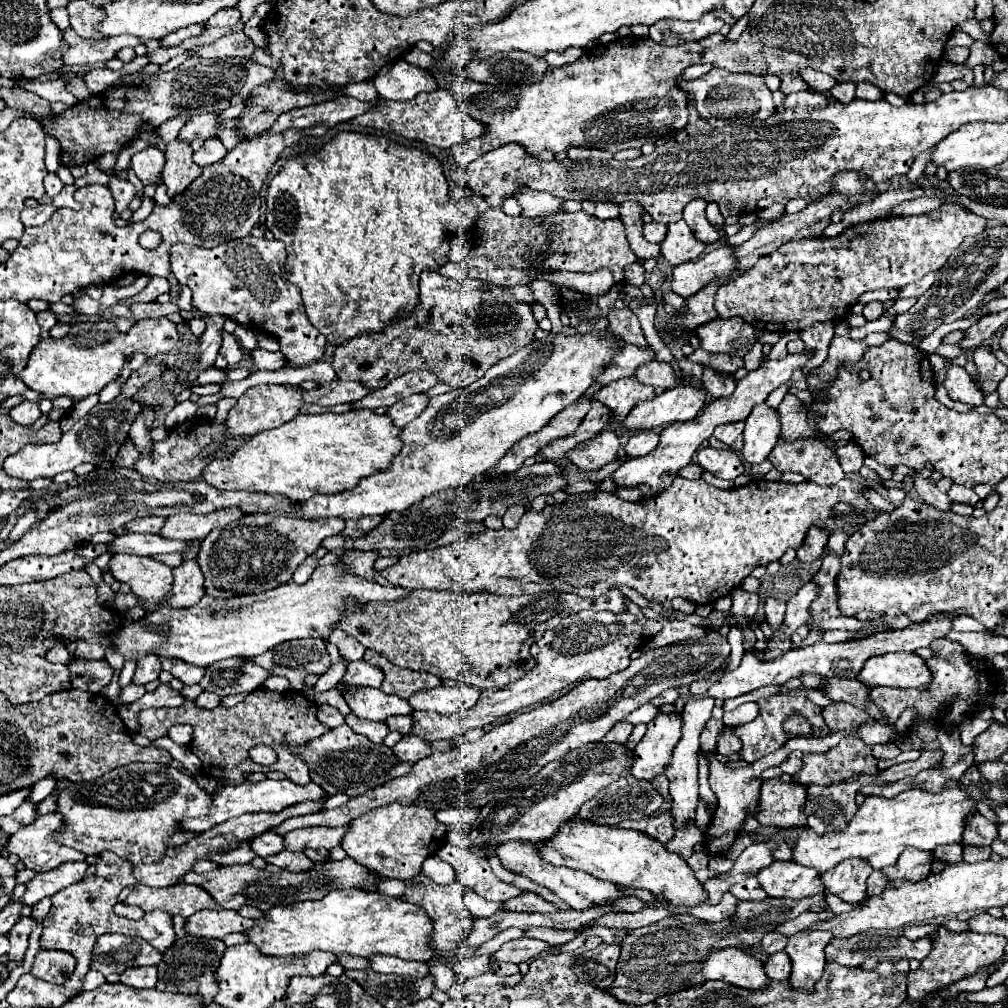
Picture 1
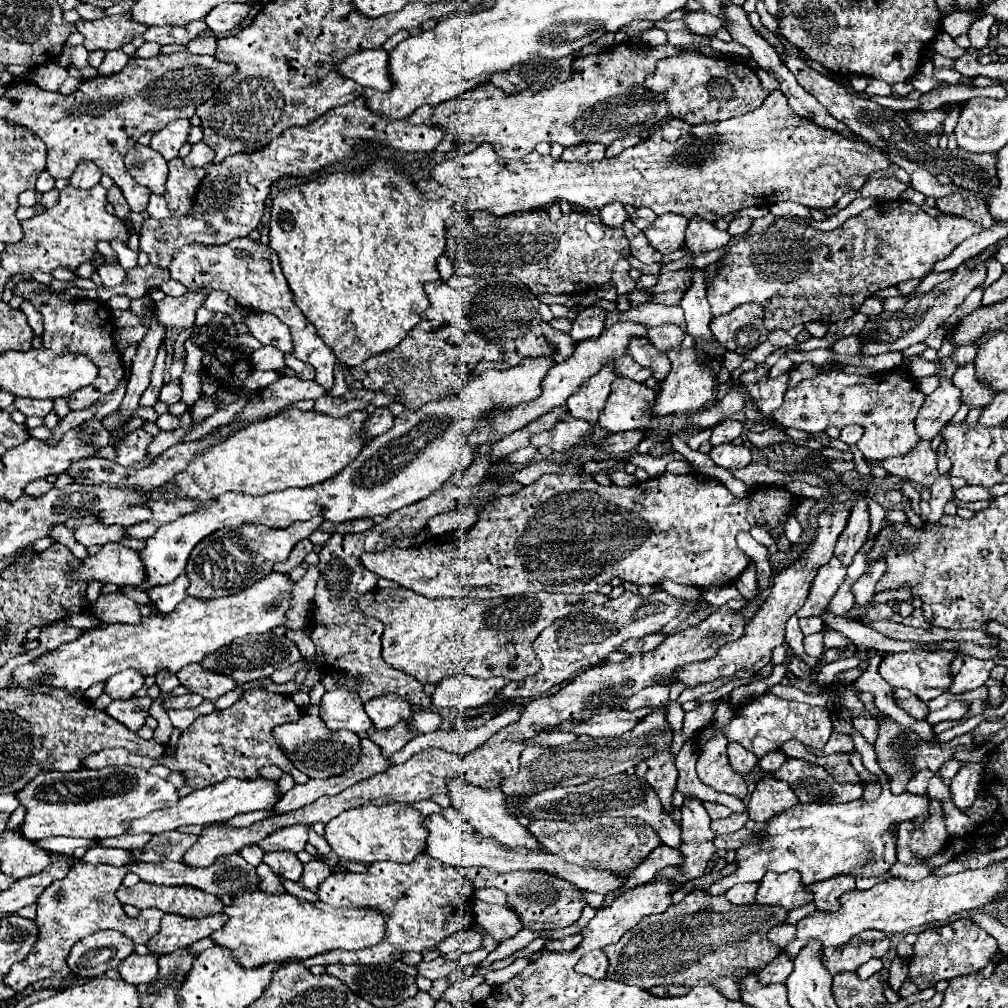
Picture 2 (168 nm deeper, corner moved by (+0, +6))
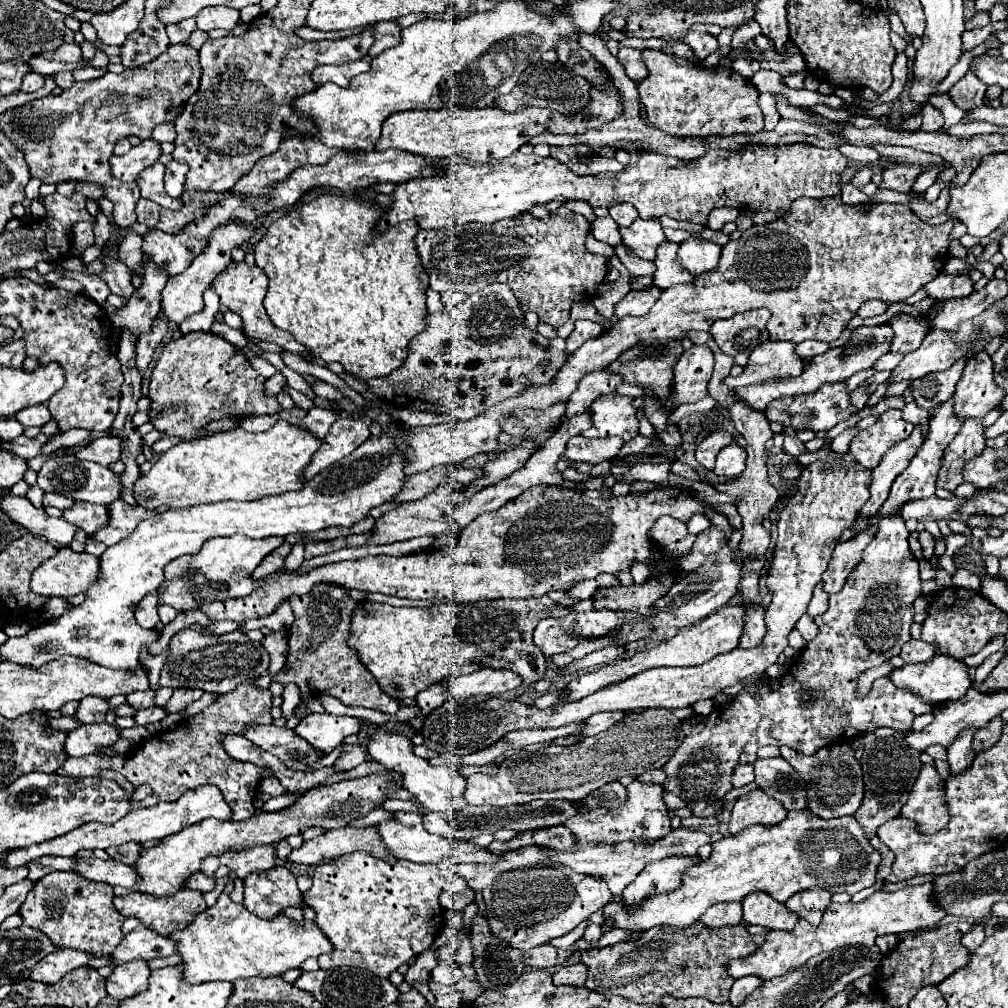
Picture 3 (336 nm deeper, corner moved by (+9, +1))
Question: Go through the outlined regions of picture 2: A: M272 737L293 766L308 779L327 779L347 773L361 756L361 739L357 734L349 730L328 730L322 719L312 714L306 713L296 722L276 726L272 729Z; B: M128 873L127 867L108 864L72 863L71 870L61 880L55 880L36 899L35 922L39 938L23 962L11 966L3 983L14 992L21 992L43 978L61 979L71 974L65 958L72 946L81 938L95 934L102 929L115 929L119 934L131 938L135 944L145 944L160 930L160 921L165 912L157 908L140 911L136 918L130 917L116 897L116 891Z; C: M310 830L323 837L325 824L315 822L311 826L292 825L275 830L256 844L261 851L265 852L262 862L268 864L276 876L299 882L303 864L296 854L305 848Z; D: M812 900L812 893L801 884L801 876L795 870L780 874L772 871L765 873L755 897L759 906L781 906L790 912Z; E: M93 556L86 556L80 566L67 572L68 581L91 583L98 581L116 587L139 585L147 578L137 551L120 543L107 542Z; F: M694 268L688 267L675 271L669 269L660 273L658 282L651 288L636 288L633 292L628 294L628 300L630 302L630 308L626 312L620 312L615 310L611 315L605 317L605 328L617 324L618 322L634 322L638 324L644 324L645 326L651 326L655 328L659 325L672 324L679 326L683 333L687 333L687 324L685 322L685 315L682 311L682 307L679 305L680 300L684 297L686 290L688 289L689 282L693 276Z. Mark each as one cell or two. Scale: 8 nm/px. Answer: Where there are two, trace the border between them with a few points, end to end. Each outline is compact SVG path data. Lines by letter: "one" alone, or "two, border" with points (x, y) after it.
A: one
B: one
C: two, border (265, 853), (268, 851), (283, 851), (295, 854)
D: one
E: one
F: two, border (678, 305), (648, 302), (631, 306)

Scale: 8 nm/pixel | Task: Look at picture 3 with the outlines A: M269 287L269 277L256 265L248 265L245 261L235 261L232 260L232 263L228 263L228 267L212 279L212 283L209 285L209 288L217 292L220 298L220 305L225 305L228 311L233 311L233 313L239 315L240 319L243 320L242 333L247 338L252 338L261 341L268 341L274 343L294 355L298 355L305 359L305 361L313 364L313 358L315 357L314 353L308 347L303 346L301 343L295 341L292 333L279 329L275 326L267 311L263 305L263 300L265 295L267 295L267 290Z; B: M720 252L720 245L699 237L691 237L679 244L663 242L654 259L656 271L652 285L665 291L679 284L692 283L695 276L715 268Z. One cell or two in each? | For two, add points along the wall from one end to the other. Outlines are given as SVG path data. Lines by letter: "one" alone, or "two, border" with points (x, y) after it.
A: one
B: two, border (678, 244), (675, 251), (676, 260), (680, 266), (686, 268), (694, 276)

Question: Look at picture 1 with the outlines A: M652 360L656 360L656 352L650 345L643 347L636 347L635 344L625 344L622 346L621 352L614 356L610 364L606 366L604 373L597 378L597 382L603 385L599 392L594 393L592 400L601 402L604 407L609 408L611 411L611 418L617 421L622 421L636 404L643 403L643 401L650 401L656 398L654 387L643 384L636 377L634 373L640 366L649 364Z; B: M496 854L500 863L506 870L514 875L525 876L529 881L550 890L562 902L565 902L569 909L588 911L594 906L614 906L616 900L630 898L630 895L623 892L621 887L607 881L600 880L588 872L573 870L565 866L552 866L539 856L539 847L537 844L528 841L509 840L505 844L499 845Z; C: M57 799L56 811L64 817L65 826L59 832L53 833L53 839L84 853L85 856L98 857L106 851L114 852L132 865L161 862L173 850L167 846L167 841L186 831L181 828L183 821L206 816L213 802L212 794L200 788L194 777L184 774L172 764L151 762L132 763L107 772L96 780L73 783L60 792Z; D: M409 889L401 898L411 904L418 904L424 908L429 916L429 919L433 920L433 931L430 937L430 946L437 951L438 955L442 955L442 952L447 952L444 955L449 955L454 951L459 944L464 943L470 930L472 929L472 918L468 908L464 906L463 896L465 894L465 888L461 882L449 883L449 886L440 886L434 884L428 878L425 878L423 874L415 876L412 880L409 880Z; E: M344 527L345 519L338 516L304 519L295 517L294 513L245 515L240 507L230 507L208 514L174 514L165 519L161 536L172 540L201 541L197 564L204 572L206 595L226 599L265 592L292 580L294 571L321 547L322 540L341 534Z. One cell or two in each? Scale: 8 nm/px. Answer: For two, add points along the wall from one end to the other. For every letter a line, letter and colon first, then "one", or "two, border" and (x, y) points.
A: two, border (633, 376), (621, 377), (603, 386)
B: one
C: one
D: one
E: two, border (244, 515), (226, 526), (217, 527), (200, 540)

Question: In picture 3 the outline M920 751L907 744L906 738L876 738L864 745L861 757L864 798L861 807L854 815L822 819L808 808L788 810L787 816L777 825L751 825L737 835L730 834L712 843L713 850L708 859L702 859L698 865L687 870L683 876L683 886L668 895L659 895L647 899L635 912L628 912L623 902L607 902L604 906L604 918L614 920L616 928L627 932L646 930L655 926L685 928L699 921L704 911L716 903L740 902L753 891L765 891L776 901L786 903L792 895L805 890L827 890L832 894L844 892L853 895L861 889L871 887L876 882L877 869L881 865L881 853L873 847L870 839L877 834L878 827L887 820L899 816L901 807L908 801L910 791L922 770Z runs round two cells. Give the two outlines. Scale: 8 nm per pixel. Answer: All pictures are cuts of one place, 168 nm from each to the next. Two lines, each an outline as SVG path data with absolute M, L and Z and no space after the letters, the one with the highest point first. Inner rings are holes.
M876 738L864 745L861 757L864 798L861 807L854 814L869 840L877 834L878 827L887 820L899 816L901 807L908 801L910 791L922 770L920 751L907 744L906 738Z
M808 808L788 810L787 816L777 825L751 825L737 835L730 834L712 843L713 850L708 859L687 870L683 876L683 886L668 895L647 899L635 912L628 912L623 902L607 902L604 918L614 920L616 928L627 932L646 930L655 926L685 928L699 921L704 911L716 903L740 902L753 891L765 891L776 901L786 903L792 895L805 890L827 890L832 894L844 892L853 895L861 889L871 887L876 882L877 869L881 865L881 853L871 845L862 825L854 815L822 819Z

